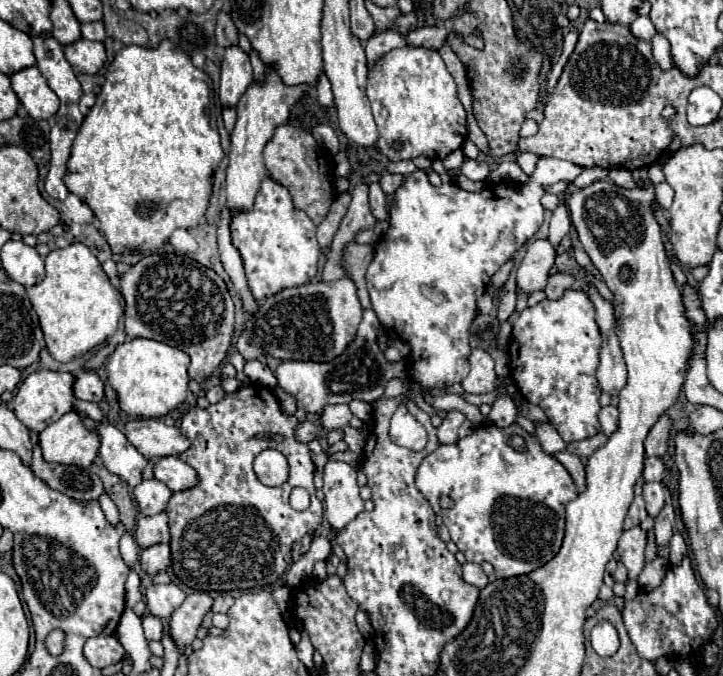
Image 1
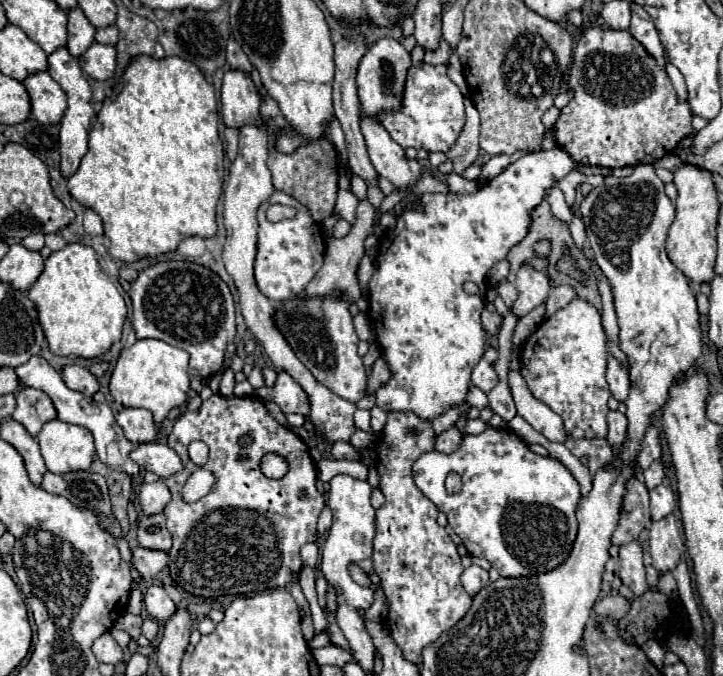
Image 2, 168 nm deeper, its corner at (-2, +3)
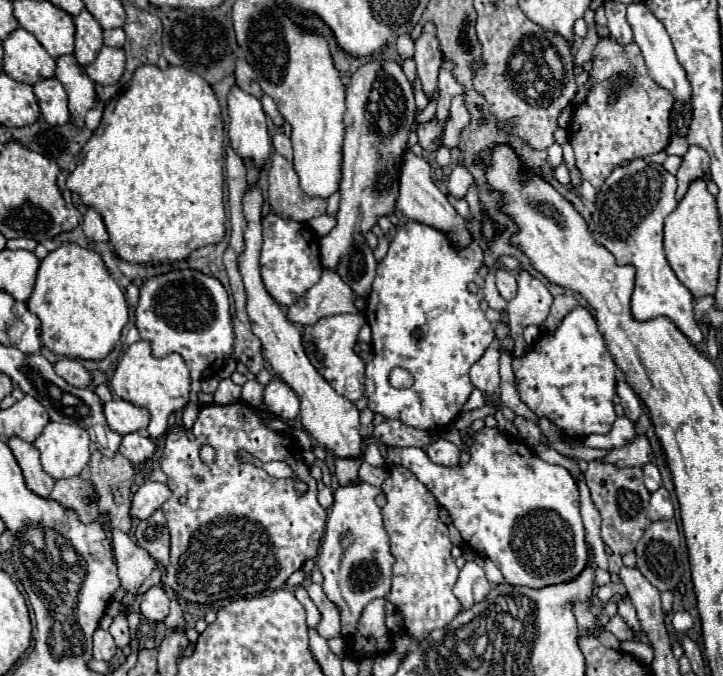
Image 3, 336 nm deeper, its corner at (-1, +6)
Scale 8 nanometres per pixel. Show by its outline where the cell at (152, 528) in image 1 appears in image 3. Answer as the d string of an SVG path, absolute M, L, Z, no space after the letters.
M156 510L150 518L142 520L134 532L138 546L150 552L160 564L168 564L170 558L170 534L162 510Z

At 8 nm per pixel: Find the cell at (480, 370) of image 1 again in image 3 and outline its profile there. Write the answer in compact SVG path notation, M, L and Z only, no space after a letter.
M488 348L484 352L484 356L470 368L470 380L472 384L486 392L486 394L496 394L498 384L500 384L500 376L498 376L498 350L496 348Z

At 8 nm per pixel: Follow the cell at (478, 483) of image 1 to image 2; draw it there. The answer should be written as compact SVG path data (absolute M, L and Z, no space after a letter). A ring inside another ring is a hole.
M487 427L481 435L465 435L459 449L451 455L439 451L423 453L413 463L413 479L437 509L447 515L449 525L463 539L469 555L485 557L501 577L533 577L547 573L565 563L573 549L577 537L575 509L581 499L579 483L561 461L535 455L513 431ZM451 471L457 471L463 481L463 489L455 495L449 495L445 489L445 477Z

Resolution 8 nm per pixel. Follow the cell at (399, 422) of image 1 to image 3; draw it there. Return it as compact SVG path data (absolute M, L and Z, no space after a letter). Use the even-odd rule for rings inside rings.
M482 212L482 222L476 218L466 220L468 230L472 232L472 242L464 248L458 248L446 232L440 232L438 228L426 226L422 222L406 222L402 228L398 228L396 236L390 242L388 254L378 264L376 280L372 284L372 292L368 296L366 304L366 320L372 328L372 348L374 348L374 360L366 364L366 396L368 396L368 408L372 412L380 412L386 418L398 418L404 424L420 430L444 430L462 410L464 402L472 394L474 386L468 378L470 366L482 358L490 342L494 340L494 328L486 320L480 300L482 292L470 294L468 282L484 284L484 280L478 276L478 270L484 264L484 250L480 246L480 238L486 238L490 244L498 236L498 228L494 220ZM392 368L406 368L414 376L414 384L410 388L394 388L388 382L388 374Z

